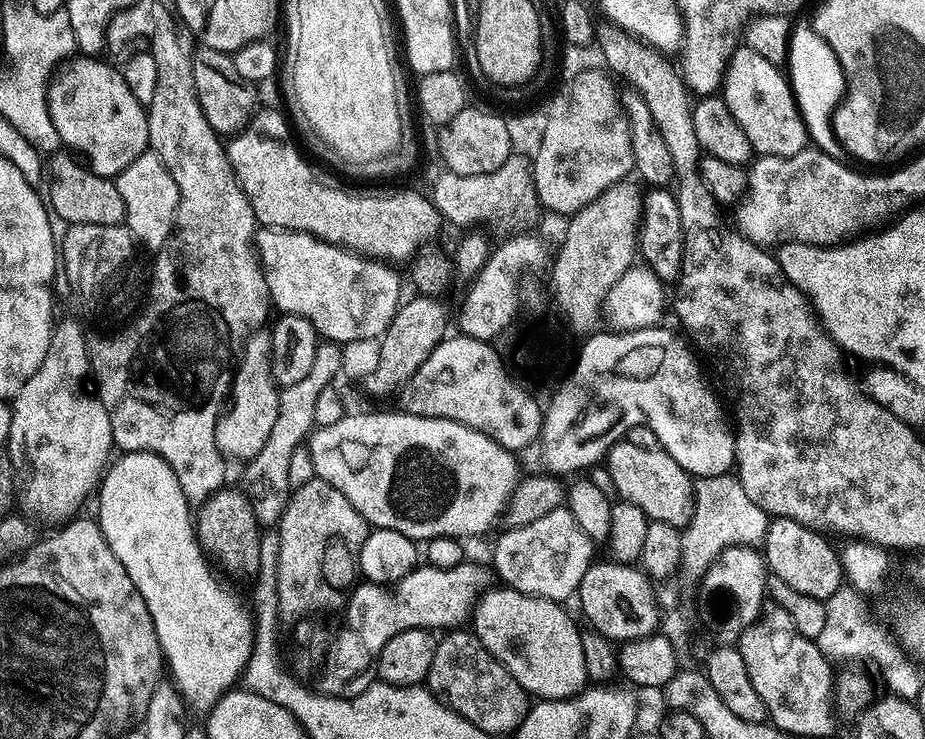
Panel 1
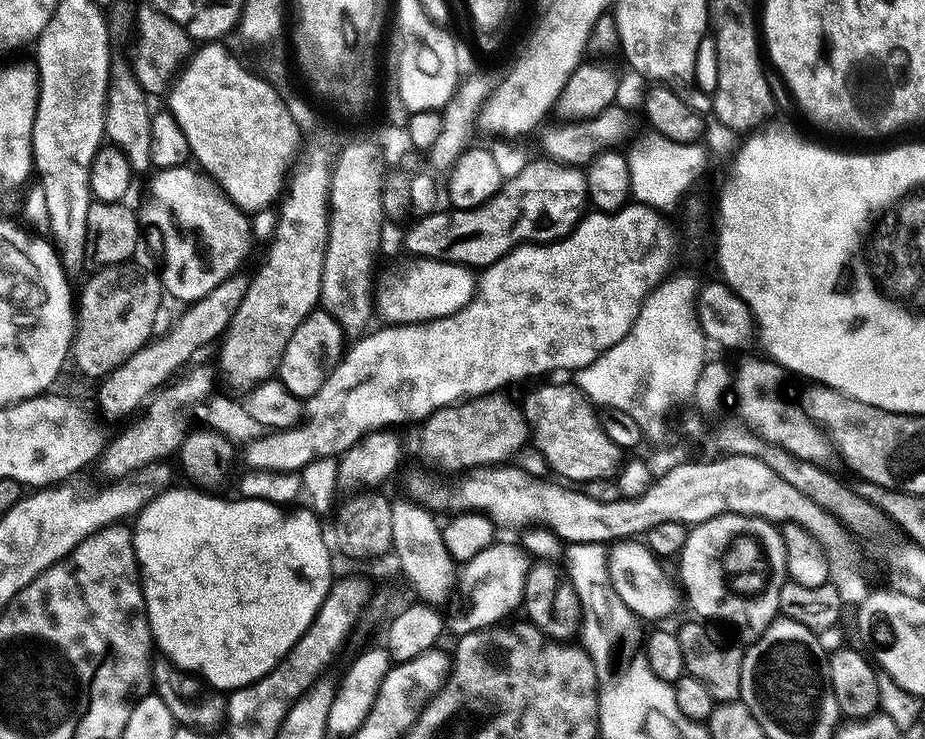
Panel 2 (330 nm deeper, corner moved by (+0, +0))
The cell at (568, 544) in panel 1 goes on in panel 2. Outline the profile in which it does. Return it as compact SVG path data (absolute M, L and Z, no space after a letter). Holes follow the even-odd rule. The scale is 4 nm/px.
M494 543L486 550L482 550L482 554L467 561L468 605L453 620L450 620L450 632L453 632L453 637L459 638L471 632L477 632L480 628L499 625L509 619L507 616L515 608L517 611L523 605L530 557L523 548L515 543L512 544Z

